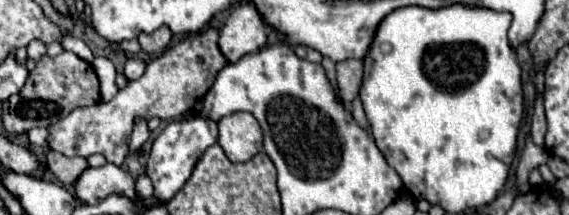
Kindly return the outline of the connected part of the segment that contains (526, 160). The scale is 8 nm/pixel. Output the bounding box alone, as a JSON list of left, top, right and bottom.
[517,136,547,194]

